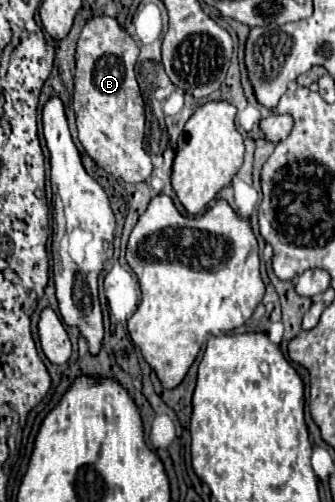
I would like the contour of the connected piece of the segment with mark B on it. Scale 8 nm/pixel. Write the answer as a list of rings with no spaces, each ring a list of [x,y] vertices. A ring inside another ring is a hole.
[[[92,16],[78,38],[74,112],[78,138],[88,156],[106,172],[124,182],[142,182],[152,172],[150,156],[144,150],[144,102],[136,82],[134,64],[138,46],[112,16]]]

